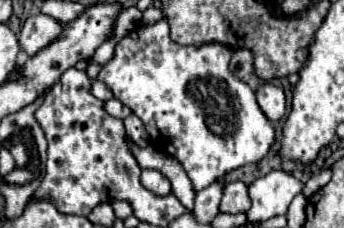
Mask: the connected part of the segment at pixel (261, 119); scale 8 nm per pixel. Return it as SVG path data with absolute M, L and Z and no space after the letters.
M163 16L155 24L139 24L125 34L117 42L113 58L97 74L97 80L107 84L113 96L143 120L149 138L153 138L151 144L181 162L195 190L203 190L239 166L259 162L275 140L275 130L261 112L255 92L229 70L231 56L233 48L221 42L199 46L181 46L173 42L169 38L167 16Z

